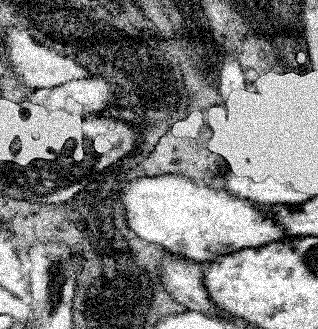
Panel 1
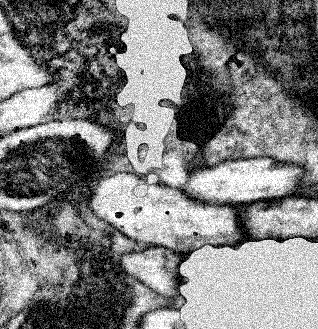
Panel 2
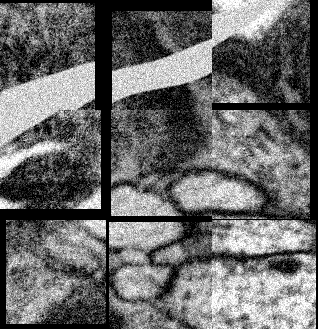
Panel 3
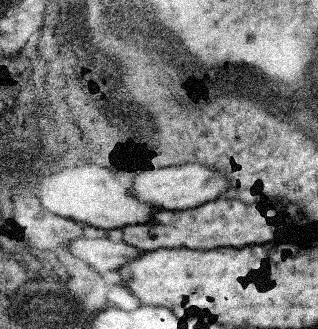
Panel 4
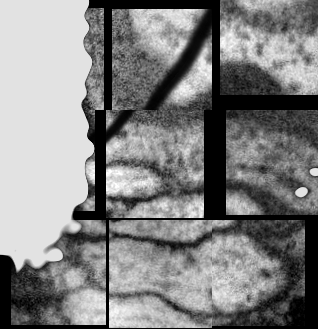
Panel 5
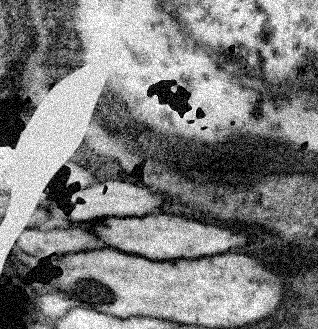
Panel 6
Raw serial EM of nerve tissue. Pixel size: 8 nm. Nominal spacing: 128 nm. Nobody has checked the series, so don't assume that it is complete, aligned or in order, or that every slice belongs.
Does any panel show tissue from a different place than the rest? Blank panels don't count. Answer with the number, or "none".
none

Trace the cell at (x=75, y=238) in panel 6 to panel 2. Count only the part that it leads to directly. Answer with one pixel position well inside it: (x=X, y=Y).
(x=159, y=268)

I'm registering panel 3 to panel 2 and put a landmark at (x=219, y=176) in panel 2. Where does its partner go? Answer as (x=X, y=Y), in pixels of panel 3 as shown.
(x=215, y=185)

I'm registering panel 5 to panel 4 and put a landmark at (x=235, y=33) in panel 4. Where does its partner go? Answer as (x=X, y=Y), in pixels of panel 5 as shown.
(x=227, y=6)

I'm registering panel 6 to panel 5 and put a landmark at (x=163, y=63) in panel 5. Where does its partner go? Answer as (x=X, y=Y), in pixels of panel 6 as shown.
(x=143, y=44)

